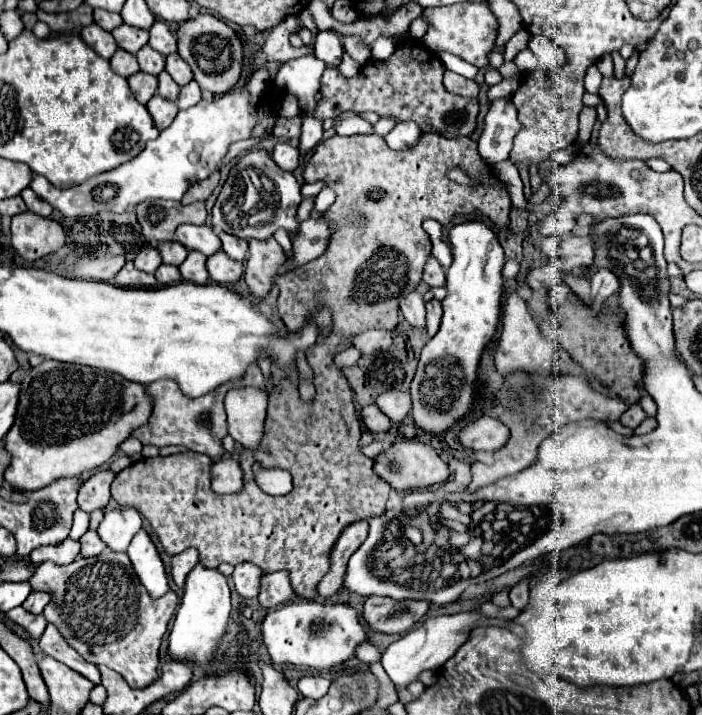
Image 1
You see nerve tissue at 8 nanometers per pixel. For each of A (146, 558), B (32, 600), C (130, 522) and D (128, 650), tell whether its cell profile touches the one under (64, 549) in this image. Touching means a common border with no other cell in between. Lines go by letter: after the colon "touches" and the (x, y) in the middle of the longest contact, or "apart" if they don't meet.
A: apart
B: apart
C: apart
D: touches (55, 563)

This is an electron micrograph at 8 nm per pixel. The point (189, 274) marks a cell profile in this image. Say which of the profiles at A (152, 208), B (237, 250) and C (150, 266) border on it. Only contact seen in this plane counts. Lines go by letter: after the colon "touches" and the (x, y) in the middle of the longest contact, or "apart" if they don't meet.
A: apart
B: apart
C: apart

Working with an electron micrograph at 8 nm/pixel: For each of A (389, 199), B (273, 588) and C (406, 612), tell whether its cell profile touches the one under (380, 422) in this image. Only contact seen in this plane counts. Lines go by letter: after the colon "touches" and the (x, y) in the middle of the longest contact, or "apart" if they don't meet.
A: touches (359, 418)
B: apart
C: apart

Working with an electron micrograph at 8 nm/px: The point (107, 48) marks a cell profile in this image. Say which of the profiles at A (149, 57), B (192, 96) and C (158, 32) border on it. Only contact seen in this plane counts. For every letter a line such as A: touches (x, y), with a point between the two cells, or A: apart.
A: apart
B: apart
C: apart

